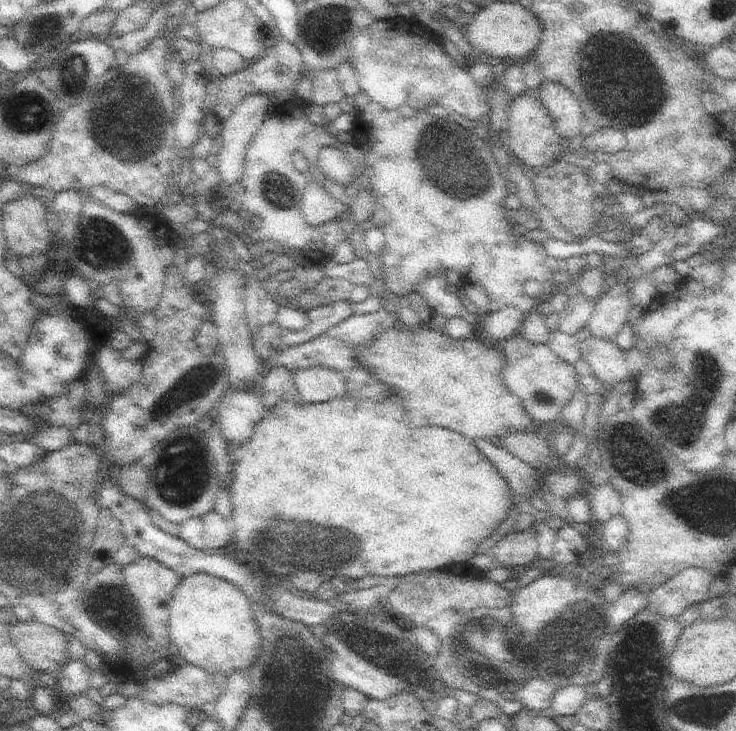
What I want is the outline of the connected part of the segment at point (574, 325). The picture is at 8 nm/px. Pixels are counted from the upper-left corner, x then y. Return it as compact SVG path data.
M577 292L569 298L567 306L557 316L553 316L553 328L567 336L577 336L577 332L589 324L591 316L595 314L595 306L597 300L591 300Z

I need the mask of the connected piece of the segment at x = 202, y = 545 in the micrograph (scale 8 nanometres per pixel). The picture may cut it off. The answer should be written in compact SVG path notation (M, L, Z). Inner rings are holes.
M209 510L201 518L189 518L179 526L179 534L187 546L193 550L211 552L213 548L223 548L233 540L233 522L223 520L215 510Z

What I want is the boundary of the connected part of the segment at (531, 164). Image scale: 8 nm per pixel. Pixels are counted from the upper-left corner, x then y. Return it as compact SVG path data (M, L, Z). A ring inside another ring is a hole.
M523 92L519 98L511 100L507 128L505 128L505 148L507 148L509 156L515 156L529 174L531 172L537 174L539 170L549 166L553 160L559 160L561 152L565 152L559 142L561 142L561 138L555 132L555 126L549 118L547 110L535 96L535 92Z

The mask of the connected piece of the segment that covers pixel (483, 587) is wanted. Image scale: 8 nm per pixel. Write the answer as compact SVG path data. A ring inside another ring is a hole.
M453 564L447 570L433 570L431 576L421 576L421 574L407 574L403 576L395 588L385 596L385 606L395 614L401 622L405 622L409 628L429 628L437 634L441 642L441 654L435 660L435 668L439 672L439 678L447 690L461 690L461 692L473 692L477 686L473 686L465 676L459 674L457 670L457 658L453 656L453 650L449 646L451 636L459 620L473 612L475 608L505 608L511 606L515 594L507 592L503 584L495 584L493 580L487 578L485 572L473 568L471 564Z

